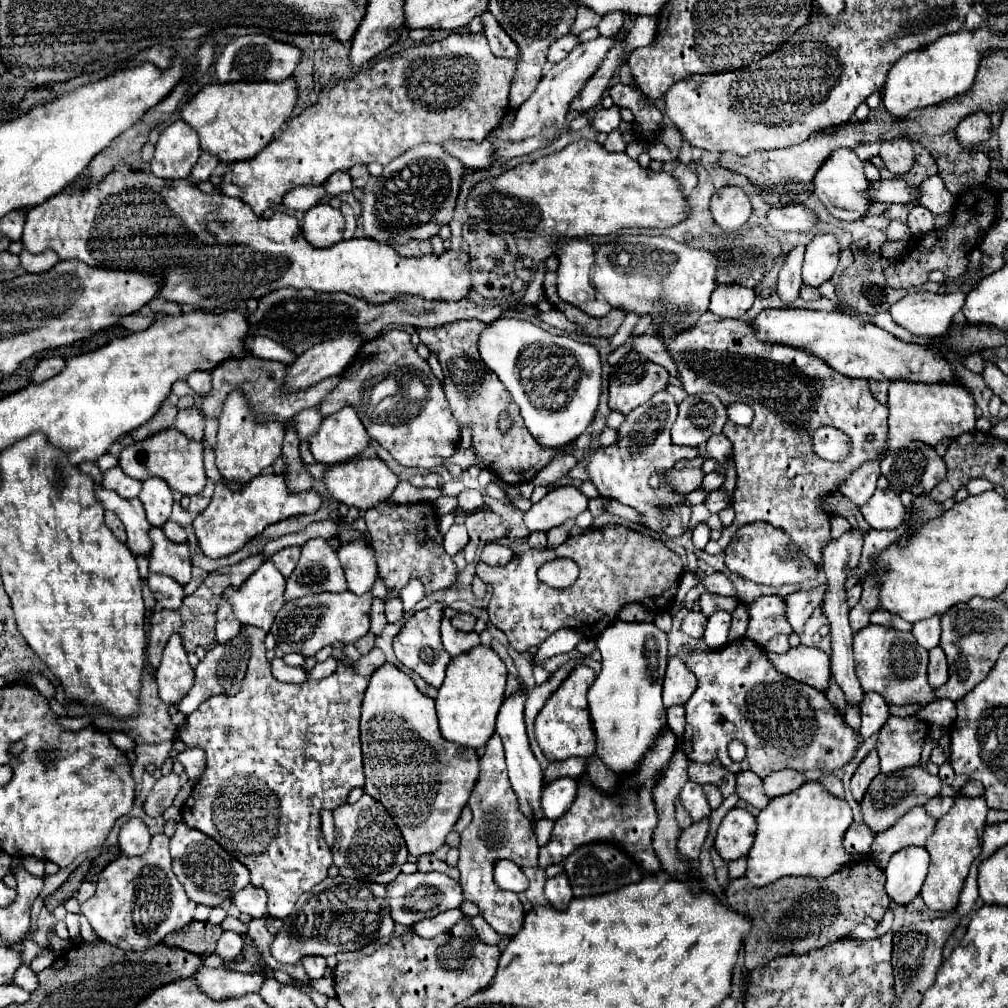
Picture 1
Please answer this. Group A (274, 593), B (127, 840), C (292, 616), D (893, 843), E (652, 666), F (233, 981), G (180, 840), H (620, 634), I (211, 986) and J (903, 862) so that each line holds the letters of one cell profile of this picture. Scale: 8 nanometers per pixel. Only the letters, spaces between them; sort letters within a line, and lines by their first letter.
A
B
C
D
E H
F I
G
J

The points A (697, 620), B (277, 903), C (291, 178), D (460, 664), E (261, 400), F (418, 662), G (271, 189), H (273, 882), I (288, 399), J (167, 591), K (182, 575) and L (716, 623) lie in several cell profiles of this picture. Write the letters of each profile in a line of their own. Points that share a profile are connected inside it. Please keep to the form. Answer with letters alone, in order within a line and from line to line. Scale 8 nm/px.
A
B H
C G
D
E I
F
J
K
L

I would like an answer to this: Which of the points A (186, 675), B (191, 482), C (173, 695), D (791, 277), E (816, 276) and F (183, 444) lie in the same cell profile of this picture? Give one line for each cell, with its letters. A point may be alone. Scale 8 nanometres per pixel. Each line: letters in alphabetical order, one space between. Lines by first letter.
A C
B F
D
E

